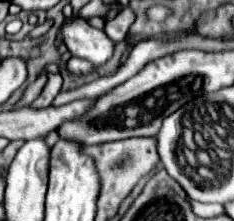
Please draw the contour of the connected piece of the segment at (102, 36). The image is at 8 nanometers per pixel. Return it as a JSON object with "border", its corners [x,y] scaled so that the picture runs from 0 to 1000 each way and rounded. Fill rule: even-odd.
{"border":[[[363,81],[278,90],[261,118],[269,190],[312,253],[380,271],[397,299],[449,290],[483,244],[483,190],[440,136],[380,118]]]}

